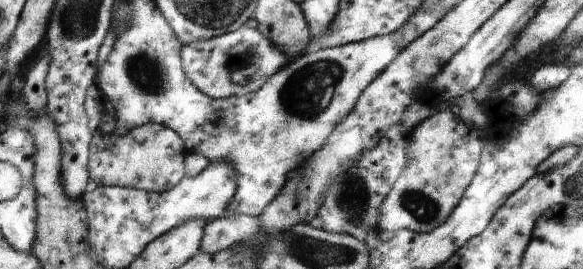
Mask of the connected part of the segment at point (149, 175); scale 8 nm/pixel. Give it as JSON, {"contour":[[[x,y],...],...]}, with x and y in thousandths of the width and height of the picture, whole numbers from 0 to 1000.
{"contour":[[[252,457],[221,502],[161,498],[153,580],[153,647],[168,691],[223,695],[249,714],[288,714],[317,651],[316,595],[328,569],[316,520],[283,465]]]}

